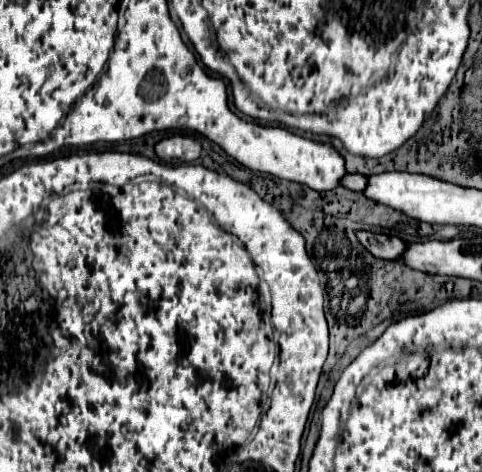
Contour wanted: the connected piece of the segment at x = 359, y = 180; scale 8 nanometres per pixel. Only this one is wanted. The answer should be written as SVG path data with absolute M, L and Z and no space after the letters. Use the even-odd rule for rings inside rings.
M353 173L353 175L345 175L341 183L343 183L345 187L353 189L353 191L365 191L365 187L367 187L367 177L365 177L365 175L359 175L359 173Z

